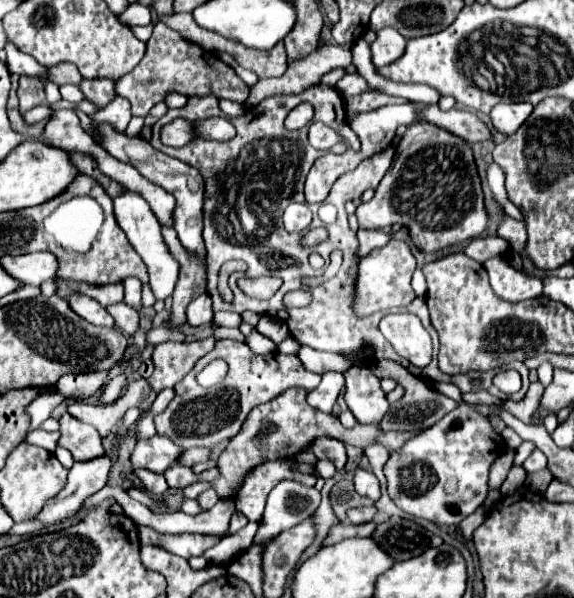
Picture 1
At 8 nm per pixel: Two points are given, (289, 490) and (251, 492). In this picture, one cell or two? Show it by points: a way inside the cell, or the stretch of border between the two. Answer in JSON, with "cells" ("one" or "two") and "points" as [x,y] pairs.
{"cells":"two","points":[[259,522],[263,517],[270,491],[278,483],[283,482],[284,479],[296,480],[307,486],[315,486]]}

